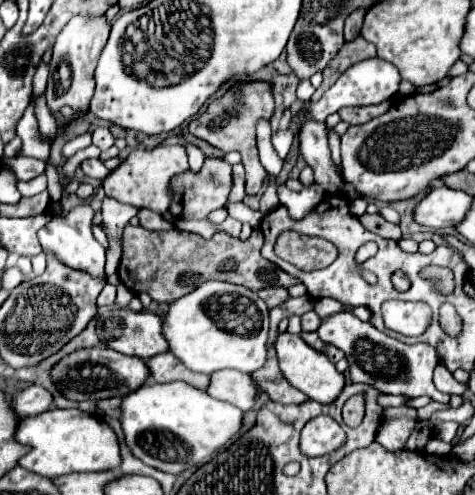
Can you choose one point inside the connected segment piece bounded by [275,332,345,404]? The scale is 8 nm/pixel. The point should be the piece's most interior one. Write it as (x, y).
(311, 371)

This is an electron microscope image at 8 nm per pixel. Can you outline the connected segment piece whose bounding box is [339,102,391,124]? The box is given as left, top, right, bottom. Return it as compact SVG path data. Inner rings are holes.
M383 102L377 106L359 106L359 108L343 108L339 110L339 116L347 124L363 124L367 120L373 120L375 116L381 116L389 110L391 102Z

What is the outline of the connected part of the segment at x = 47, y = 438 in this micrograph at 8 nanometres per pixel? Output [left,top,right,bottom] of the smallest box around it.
[15,408,121,478]

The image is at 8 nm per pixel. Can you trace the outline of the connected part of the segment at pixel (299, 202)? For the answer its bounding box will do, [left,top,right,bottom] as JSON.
[277,182,325,220]

